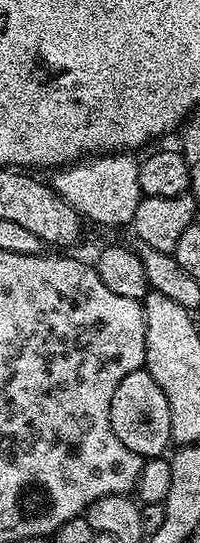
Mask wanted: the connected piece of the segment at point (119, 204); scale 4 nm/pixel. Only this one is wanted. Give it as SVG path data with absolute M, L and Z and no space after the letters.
M129 152L98 154L60 167L54 173L57 175L51 178L51 185L55 193L63 196L67 204L71 204L71 208L80 212L86 223L128 227L135 216L135 208L139 208L143 197L139 188L140 167L140 161Z

